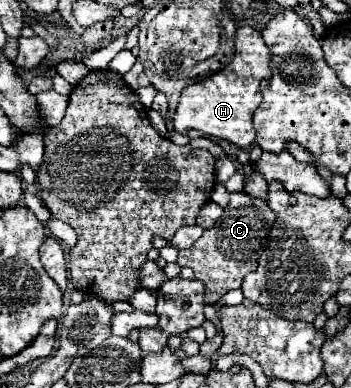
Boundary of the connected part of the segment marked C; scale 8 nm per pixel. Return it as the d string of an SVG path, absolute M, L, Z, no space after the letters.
M244 191L230 193L230 203L224 207L224 213L216 221L216 225L212 229L206 229L190 249L178 253L178 265L190 267L196 279L206 285L206 303L216 303L228 291L238 289L246 273L258 267L258 257L268 241L276 217L278 213L274 213L264 199L252 197Z

